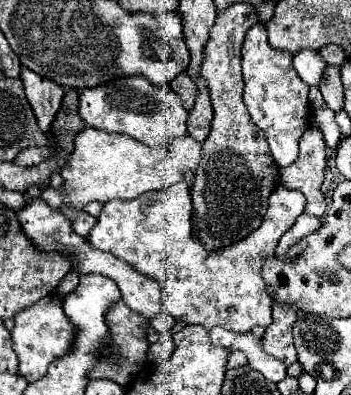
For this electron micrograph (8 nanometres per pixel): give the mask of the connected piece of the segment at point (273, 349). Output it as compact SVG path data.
M273 306L273 324L265 330L265 336L261 338L263 350L269 356L281 360L285 366L297 362L297 350L291 336L295 320L297 320L295 310L283 310L283 306Z

